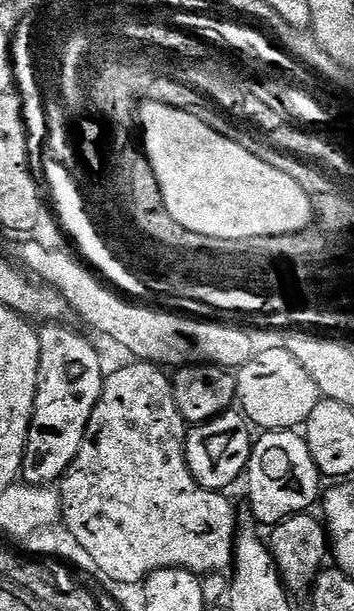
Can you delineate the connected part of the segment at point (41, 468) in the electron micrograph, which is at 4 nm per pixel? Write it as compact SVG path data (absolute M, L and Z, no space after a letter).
M43 324L38 327L38 332L41 344L39 391L35 397L35 414L31 418L31 431L27 437L27 455L23 457L22 477L32 486L47 488L58 483L80 457L79 449L83 446L87 425L92 425L95 405L103 395L105 369L103 370L103 358L99 355L98 348L85 335L70 330L67 324Z

